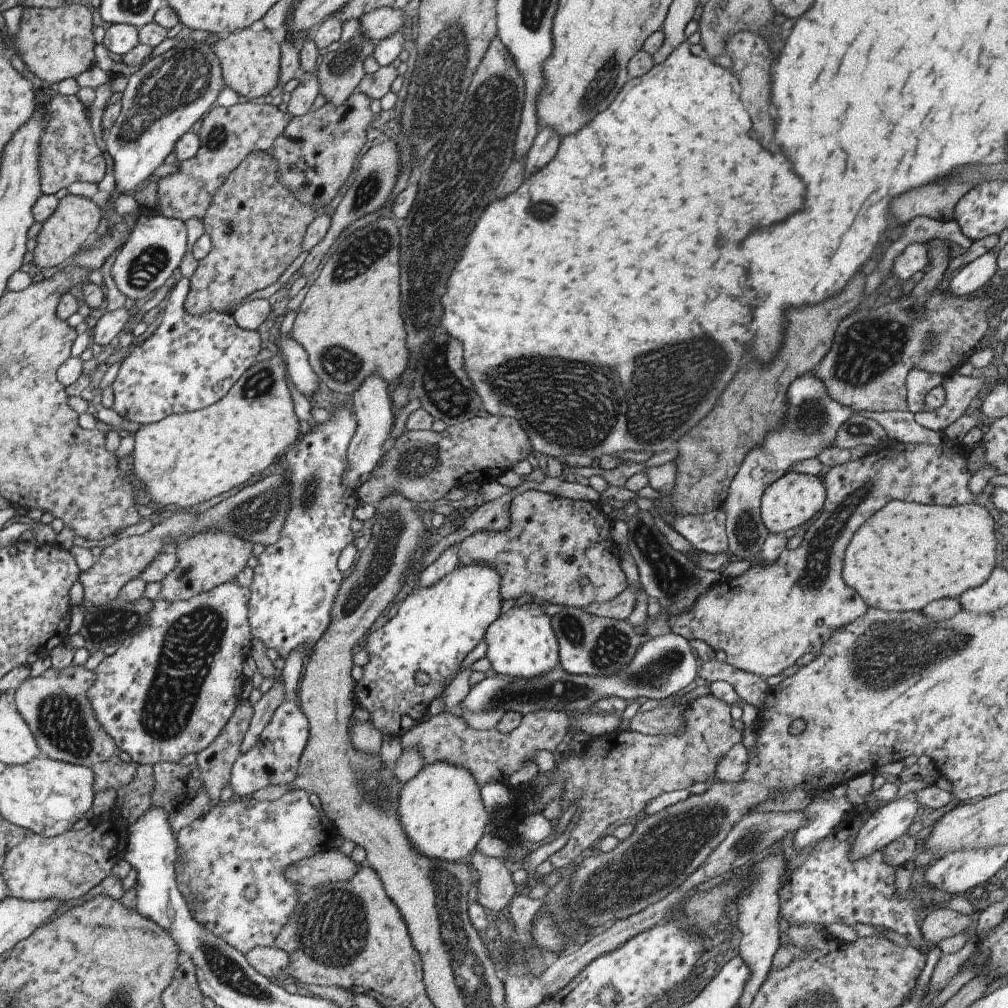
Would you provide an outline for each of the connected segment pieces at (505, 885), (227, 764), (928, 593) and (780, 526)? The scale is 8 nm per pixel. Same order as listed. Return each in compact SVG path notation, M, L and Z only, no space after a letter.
M474 852L471 864L478 883L479 903L505 915L507 906L519 890L508 865L499 858Z
M241 700L236 710L234 710L232 718L226 723L225 728L222 728L219 736L216 736L216 740L214 740L208 748L204 748L202 752L198 752L197 754L196 769L204 785L204 792L206 792L208 798L210 798L210 809L219 803L221 791L230 782L231 768L234 761L241 755L240 746L242 746L244 735L250 726L252 715L253 708L249 700Z
M898 499L887 502L880 510L877 510L861 527L852 535L850 544L846 547L843 558L842 579L844 583L856 590L868 608L880 608L886 612L921 612L926 604L938 598L960 598L966 590L982 586L990 578L993 568L996 566L996 534L994 534L995 521L988 510L978 504L966 503L956 506L934 505L932 503L915 503L899 501Z
M790 471L775 480L761 498L761 519L770 533L781 533L802 526L824 506L827 490L817 476Z

